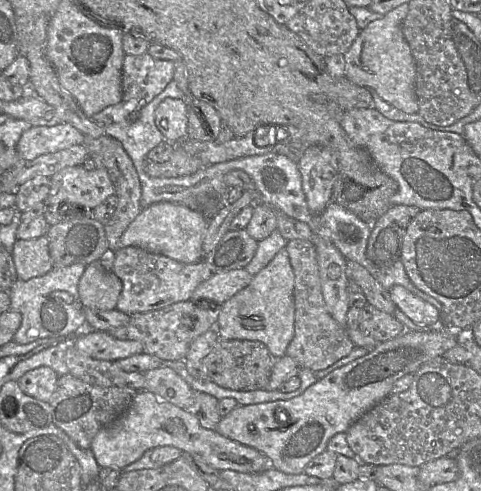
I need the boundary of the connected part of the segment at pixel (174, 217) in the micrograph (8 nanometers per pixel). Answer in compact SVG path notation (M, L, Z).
M159 202L141 209L120 240L120 248L139 247L185 264L204 259L202 242L208 227L208 217L202 212L172 202Z

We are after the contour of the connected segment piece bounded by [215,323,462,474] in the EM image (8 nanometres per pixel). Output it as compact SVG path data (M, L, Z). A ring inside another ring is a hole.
M442 323L429 330L405 331L394 339L378 344L367 355L355 359L318 379L297 397L289 400L238 405L222 417L215 431L231 440L260 451L268 456L273 467L281 472L287 474L303 473L314 457L327 450L327 444L334 435L345 433L362 415L389 396L397 380L405 375L414 374L426 362L443 356L446 351L458 345L457 334L459 331L462 330L449 328ZM277 411L285 411L288 414L289 424L279 423L276 419Z

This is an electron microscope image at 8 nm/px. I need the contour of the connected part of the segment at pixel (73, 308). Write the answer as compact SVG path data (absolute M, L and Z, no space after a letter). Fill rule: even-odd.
M77 263L62 268L52 268L43 276L27 281L18 279L11 286L10 310L19 312L22 322L14 341L29 344L44 338L62 338L74 340L81 331L97 331L89 328L80 301L78 284L87 265Z

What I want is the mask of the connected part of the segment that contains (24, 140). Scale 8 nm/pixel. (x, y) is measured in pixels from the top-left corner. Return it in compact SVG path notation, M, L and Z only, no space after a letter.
M68 122L55 126L33 126L26 130L16 146L25 161L85 144L85 135Z

